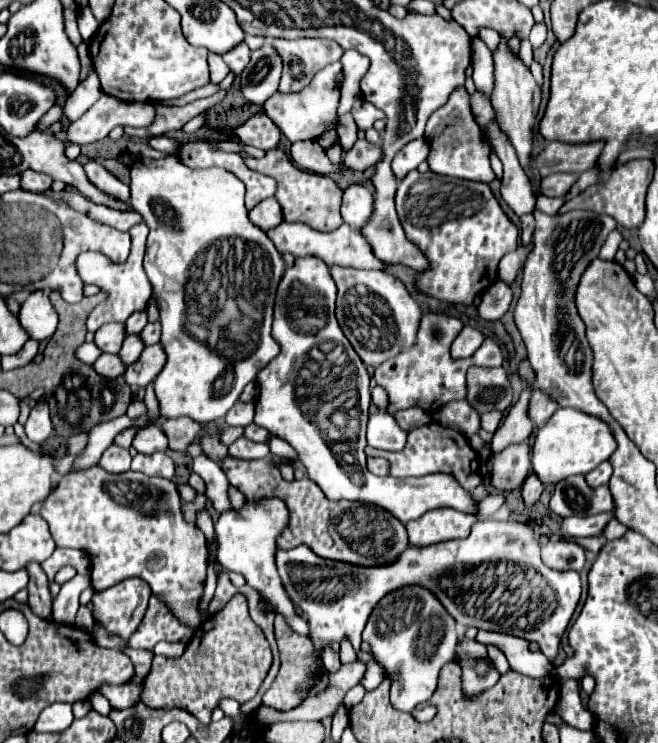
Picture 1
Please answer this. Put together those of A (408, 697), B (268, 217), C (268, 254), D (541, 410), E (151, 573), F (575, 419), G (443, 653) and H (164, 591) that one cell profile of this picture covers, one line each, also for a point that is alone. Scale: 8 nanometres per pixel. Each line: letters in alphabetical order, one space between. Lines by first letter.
A G
B
C
D
E H
F

